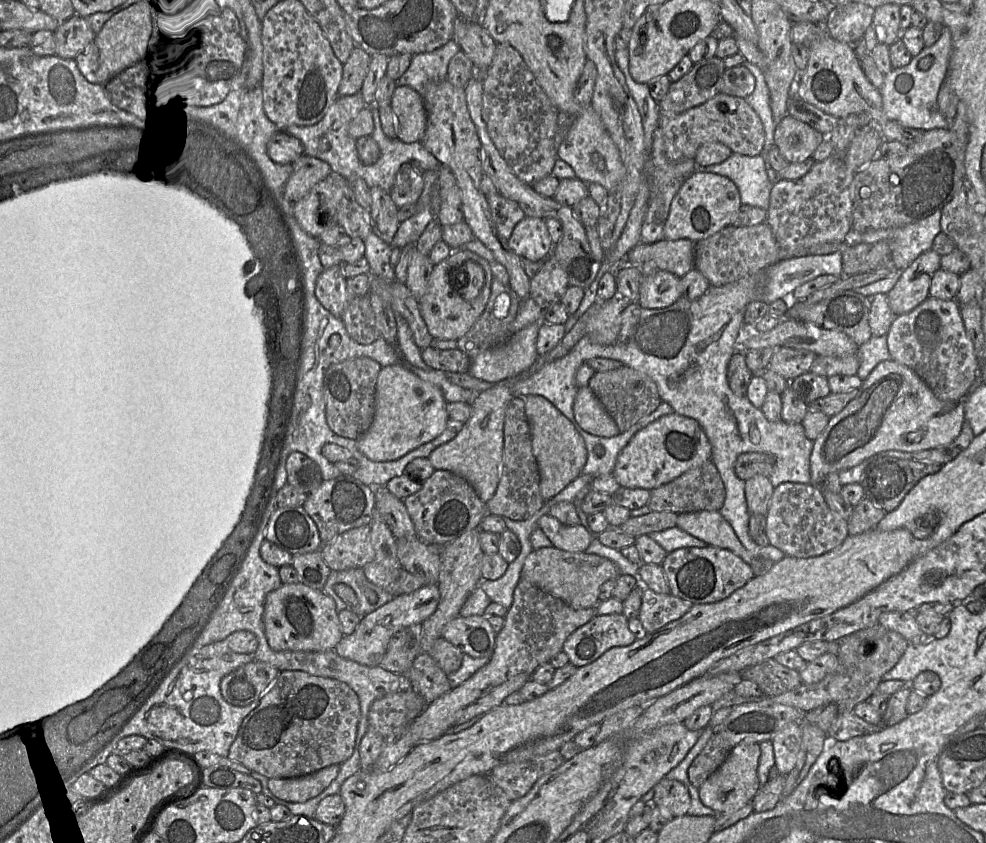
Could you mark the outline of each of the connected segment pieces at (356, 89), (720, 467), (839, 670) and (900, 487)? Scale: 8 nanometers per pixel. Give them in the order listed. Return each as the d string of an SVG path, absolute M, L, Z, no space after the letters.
M355 46L345 64L338 88L338 97L359 93L367 76L371 56Z
M841 251L781 260L764 271L761 289L756 277L747 277L721 286L710 286L695 300L681 297L666 308L647 309L638 302L631 302L621 314L621 329L613 344L601 345L584 335L563 357L531 374L501 382L509 384L514 396L526 397L533 394L545 397L572 422L587 450L587 461L582 473L595 478L612 474L617 458L613 458L611 452L605 452L602 457L597 456L594 447L602 445L602 440L607 437L586 432L575 420L573 404L579 389L576 384L577 370L590 359L607 358L618 360L623 366L648 375L656 383L662 401L669 403L675 413L695 419L704 430L711 444L711 460L726 491L720 514L729 522L742 545L754 558L770 559L775 563L784 558L785 554L771 544L758 545L749 535L750 515L745 497L745 481L736 475L735 462L742 453L772 454L776 463L768 479L774 487L784 482L811 484L810 455L813 441L806 437L802 423L769 421L761 408L754 407L747 396L733 393L727 380L727 368L739 346L739 340L750 329L746 327L744 315L751 301L759 298L771 304L777 299L790 300L798 286L825 274L839 278L844 276Z
M877 623L869 628L842 637L840 641L836 642L839 644L838 665L833 672L818 683L802 683L796 689L781 695L762 698L742 697L732 690L711 705L713 711L715 712L722 707L734 707L759 701L759 704L763 705L776 703L792 706L803 713L834 703L838 707L838 715L853 713L854 707L858 703L868 701L871 695L877 691L883 675L897 664L909 643L901 634Z
M877 454L872 457L871 462L867 465L859 483L864 489L865 497L887 513L895 510L907 493L923 477L937 473L942 466L934 462L916 461L912 458L902 460Z

